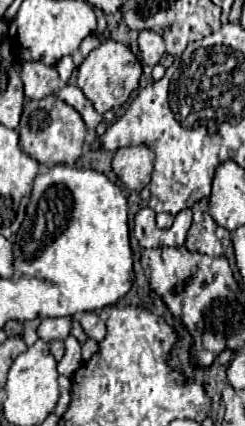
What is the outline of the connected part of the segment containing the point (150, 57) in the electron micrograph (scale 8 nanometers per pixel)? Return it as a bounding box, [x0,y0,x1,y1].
[138,30,166,66]

